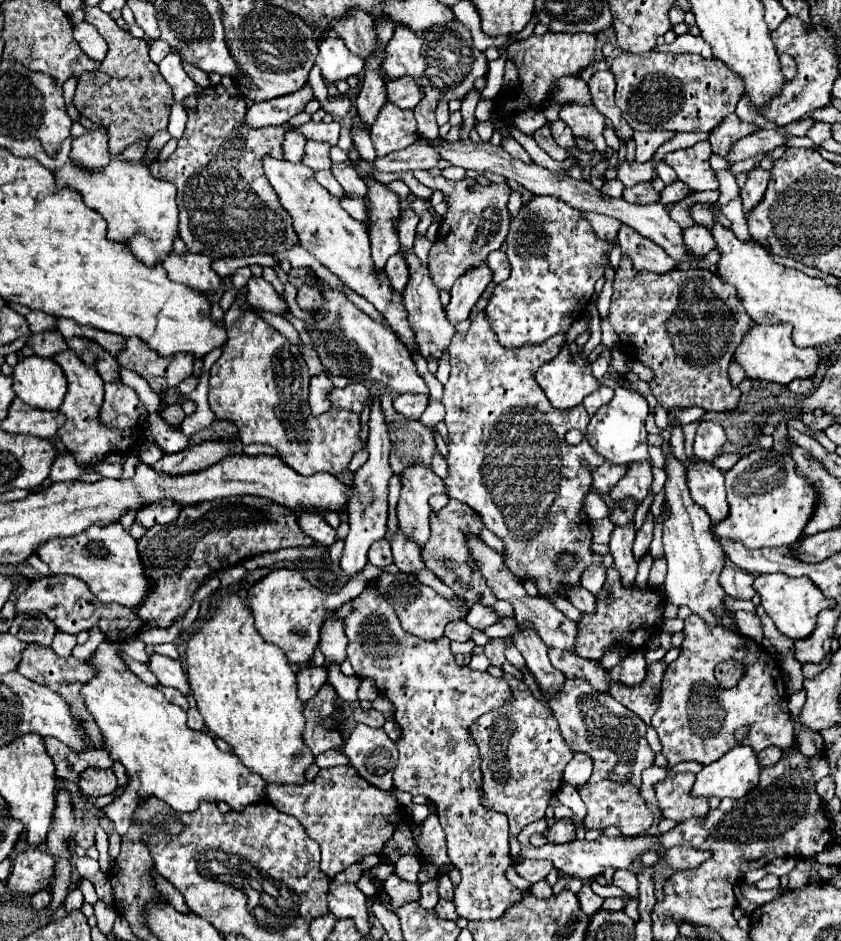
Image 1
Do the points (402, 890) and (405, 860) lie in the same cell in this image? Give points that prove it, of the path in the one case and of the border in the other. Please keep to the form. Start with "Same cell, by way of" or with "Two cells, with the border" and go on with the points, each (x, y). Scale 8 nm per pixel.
Two cells, with the border (395, 874), (398, 875), (398, 877), (404, 878), (405, 880), (411, 882), (416, 882), (418, 880)

